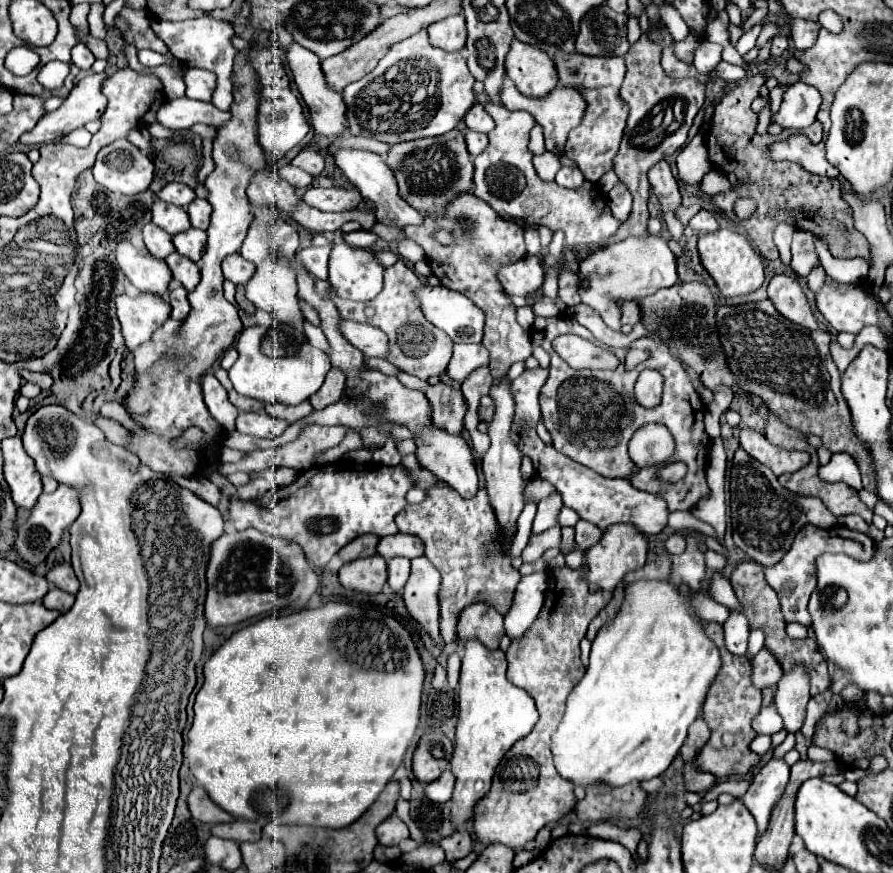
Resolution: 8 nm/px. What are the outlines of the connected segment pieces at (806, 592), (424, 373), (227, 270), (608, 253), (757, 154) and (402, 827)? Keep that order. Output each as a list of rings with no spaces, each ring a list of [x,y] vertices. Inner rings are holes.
[[[805,525],[801,527],[801,531],[797,533],[797,539],[793,541],[793,547],[785,553],[785,557],[773,565],[771,569],[765,569],[765,581],[773,587],[773,591],[777,593],[779,601],[781,601],[781,613],[785,617],[785,623],[801,623],[807,629],[811,629],[811,619],[809,619],[809,611],[807,611],[807,603],[809,597],[815,589],[815,559],[823,553],[847,553],[857,561],[869,561],[873,559],[875,553],[875,543],[861,533],[853,533],[853,539],[841,537],[845,531],[845,527],[835,527],[833,535],[827,529],[819,529],[815,525]]]
[[[399,259],[393,267],[385,269],[385,287],[373,301],[359,305],[355,301],[343,301],[335,293],[331,293],[331,297],[333,297],[333,303],[337,305],[343,319],[379,327],[381,331],[385,331],[389,335],[389,357],[387,357],[387,361],[397,365],[401,371],[427,381],[429,377],[445,373],[449,359],[451,359],[453,341],[441,329],[433,327],[421,315],[419,301],[413,295],[415,287],[419,287],[419,277],[413,273],[413,269],[409,269]]]
[[[239,253],[223,259],[223,275],[227,281],[235,285],[245,285],[253,277],[253,271],[255,271],[253,263],[249,263],[247,259],[241,259]]]
[[[655,235],[647,239],[629,237],[621,243],[593,251],[593,255],[579,261],[577,275],[581,281],[581,301],[597,311],[613,331],[621,331],[621,305],[617,301],[643,299],[663,287],[673,287],[679,279],[675,257],[667,241]]]
[[[759,71],[755,77],[751,79],[741,79],[735,83],[733,89],[729,89],[723,99],[715,105],[715,113],[713,113],[713,125],[709,127],[709,131],[705,133],[707,137],[707,149],[709,149],[709,159],[713,159],[713,167],[721,173],[735,173],[737,179],[743,179],[741,187],[737,191],[731,193],[719,193],[719,209],[729,217],[729,219],[737,219],[733,213],[733,203],[739,197],[753,197],[757,201],[757,211],[751,219],[747,221],[739,221],[741,227],[747,231],[749,239],[753,241],[753,245],[759,249],[759,253],[768,261],[779,259],[779,251],[777,245],[773,243],[773,231],[779,223],[789,223],[793,227],[799,227],[823,241],[829,243],[829,251],[834,257],[853,259],[853,257],[867,257],[869,255],[869,243],[865,239],[863,233],[859,233],[853,227],[853,215],[851,215],[851,207],[841,199],[839,193],[839,181],[837,179],[829,179],[829,177],[817,177],[809,171],[805,171],[801,165],[791,163],[791,161],[769,161],[767,159],[767,145],[771,145],[773,141],[777,141],[775,135],[759,135],[755,131],[757,127],[757,113],[751,111],[751,101],[755,97],[759,97],[759,89],[761,85],[767,81],[769,71]],[[833,219],[839,219],[845,223],[845,233],[840,232],[832,227]]]
[[[393,813],[377,827],[377,839],[381,845],[399,845],[403,839],[409,837],[407,825]]]

